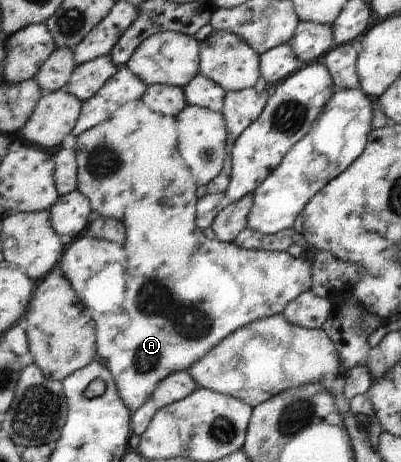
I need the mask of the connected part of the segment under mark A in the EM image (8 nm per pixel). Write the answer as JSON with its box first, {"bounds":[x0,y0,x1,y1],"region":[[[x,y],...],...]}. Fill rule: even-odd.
{"bounds":[72,99,311,413],"region":[[[139,99],[118,108],[110,120],[82,132],[72,147],[77,163],[77,191],[90,202],[92,211],[105,218],[120,220],[126,229],[123,245],[127,255],[124,262],[126,294],[108,358],[103,362],[110,370],[118,394],[130,413],[150,400],[152,392],[166,376],[188,371],[194,362],[204,358],[238,328],[283,314],[292,300],[311,291],[310,266],[305,258],[292,258],[286,252],[246,250],[236,244],[208,240],[204,236],[204,232],[196,226],[198,184],[178,151],[178,134],[176,118],[153,112]],[[178,256],[190,256],[194,266],[174,272],[176,264],[172,266],[172,262]]]}

